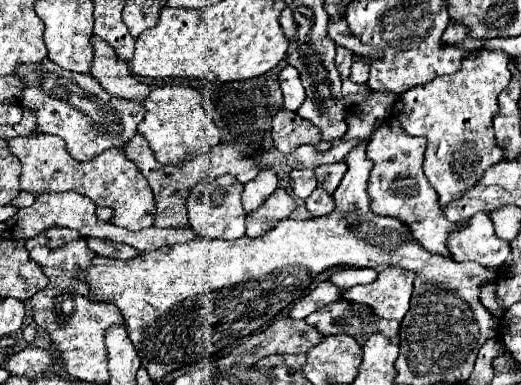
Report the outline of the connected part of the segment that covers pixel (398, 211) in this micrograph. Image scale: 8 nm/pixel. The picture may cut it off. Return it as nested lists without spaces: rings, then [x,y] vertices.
[[[395,118],[385,120],[373,134],[369,146],[367,146],[367,156],[373,160],[373,170],[371,170],[371,180],[367,186],[367,192],[371,196],[371,210],[383,216],[393,216],[399,220],[405,220],[423,248],[427,248],[433,254],[449,256],[447,250],[447,238],[453,228],[461,228],[459,224],[453,224],[445,218],[441,206],[437,204],[437,192],[429,184],[429,180],[423,174],[423,154],[427,148],[425,138],[409,136],[403,128],[401,122]]]

